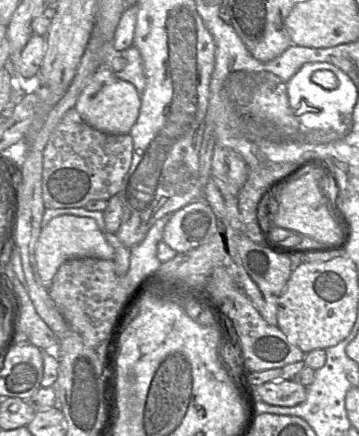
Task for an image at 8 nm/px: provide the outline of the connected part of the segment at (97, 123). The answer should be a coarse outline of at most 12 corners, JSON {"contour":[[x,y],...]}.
{"contour":[[100,67],[75,109],[93,128],[128,134],[141,94]]}

